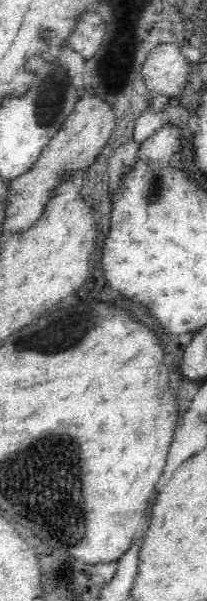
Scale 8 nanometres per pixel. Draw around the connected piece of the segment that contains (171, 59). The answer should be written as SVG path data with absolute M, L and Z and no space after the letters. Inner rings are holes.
M181 44L154 46L142 62L142 80L151 96L178 96L191 72L189 63L180 54Z

